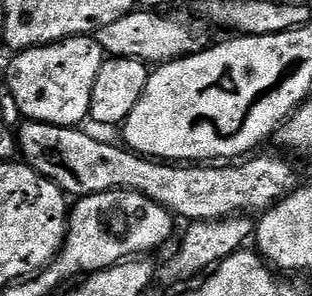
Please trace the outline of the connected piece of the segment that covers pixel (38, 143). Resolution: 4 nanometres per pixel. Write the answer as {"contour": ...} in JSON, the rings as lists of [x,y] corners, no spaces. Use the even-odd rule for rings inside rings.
{"contour":[[[35,120],[18,125],[16,148],[28,167],[60,186],[67,197],[81,198],[123,188],[144,194],[175,217],[183,216],[186,222],[227,220],[252,212],[261,214],[296,188],[293,166],[278,156],[255,155],[250,158],[255,160],[247,159],[233,166],[179,166],[140,156],[118,144],[96,142],[81,127],[65,128]]]}

